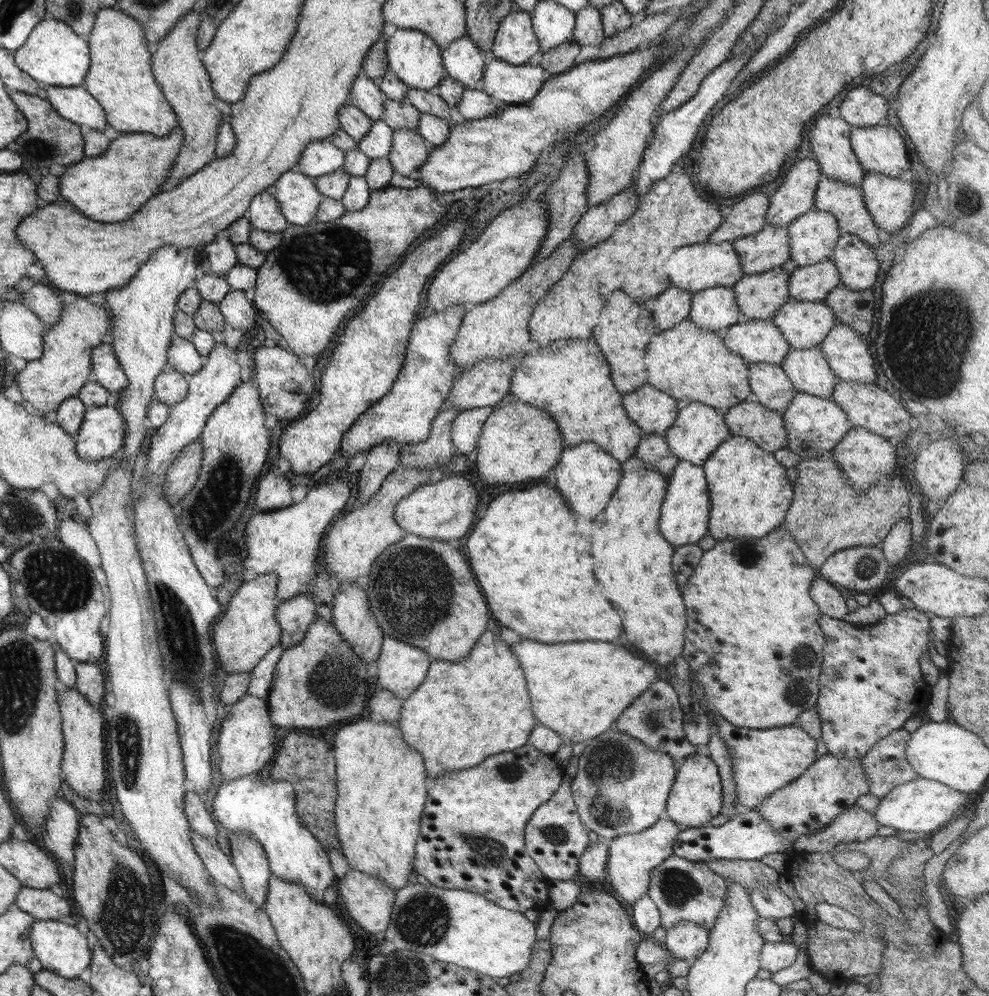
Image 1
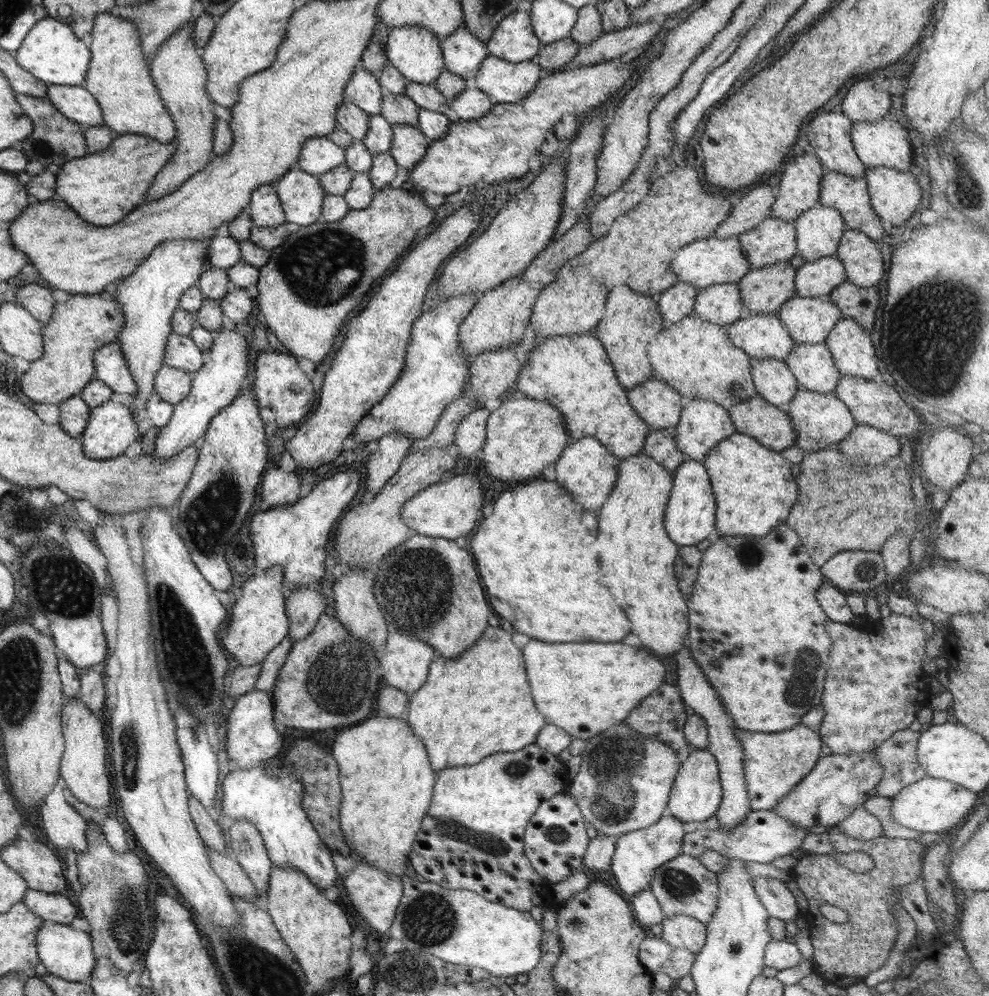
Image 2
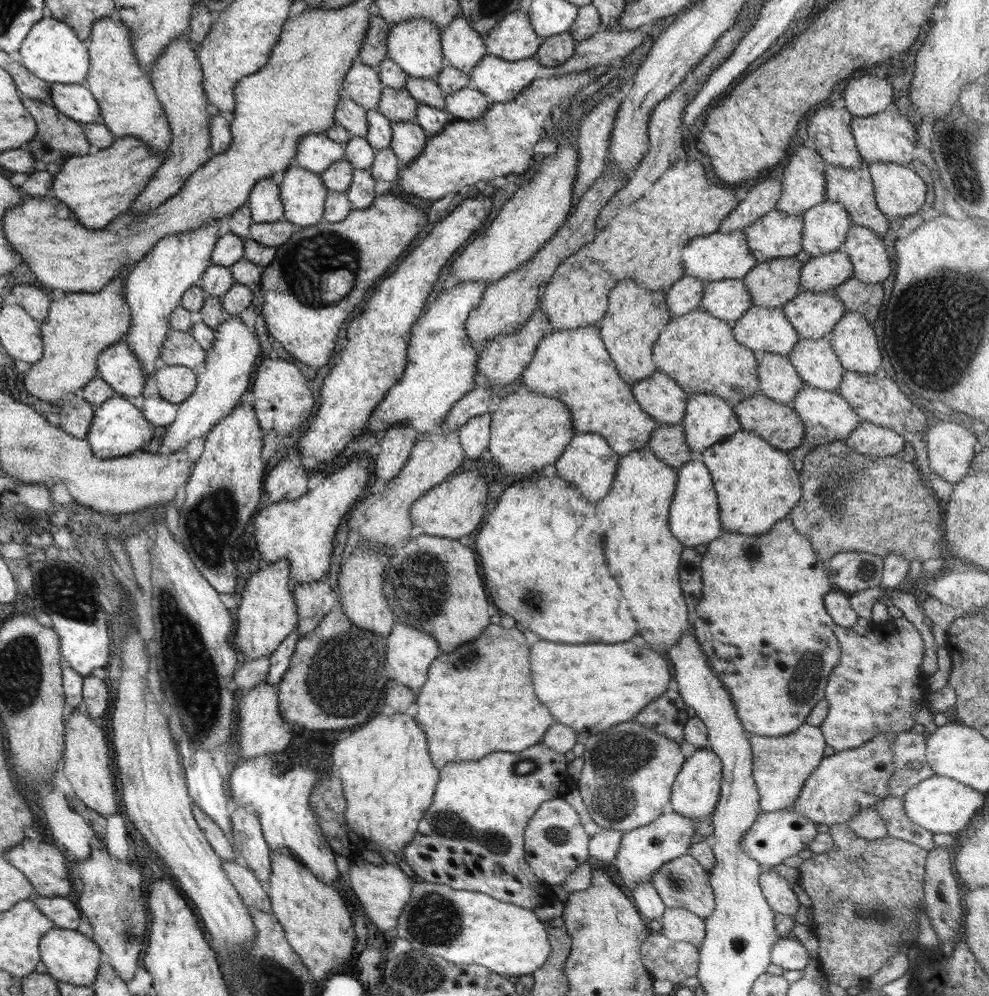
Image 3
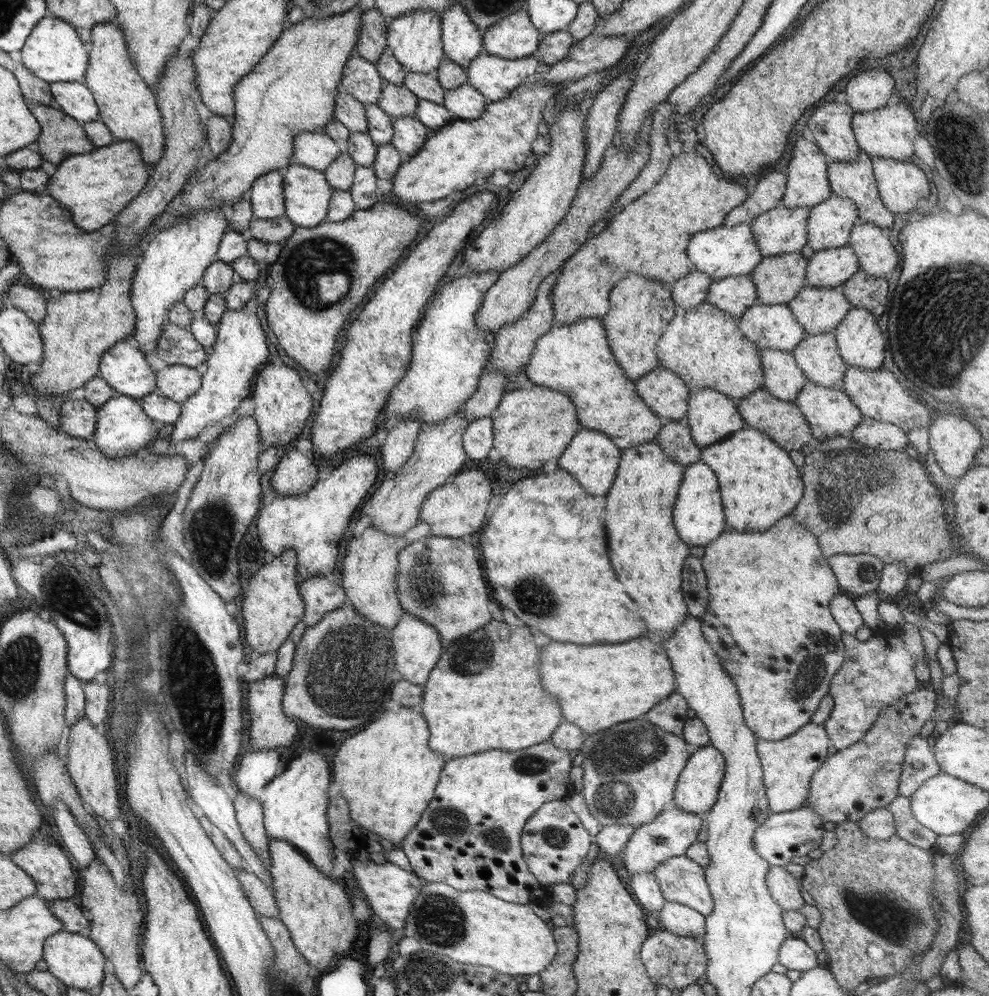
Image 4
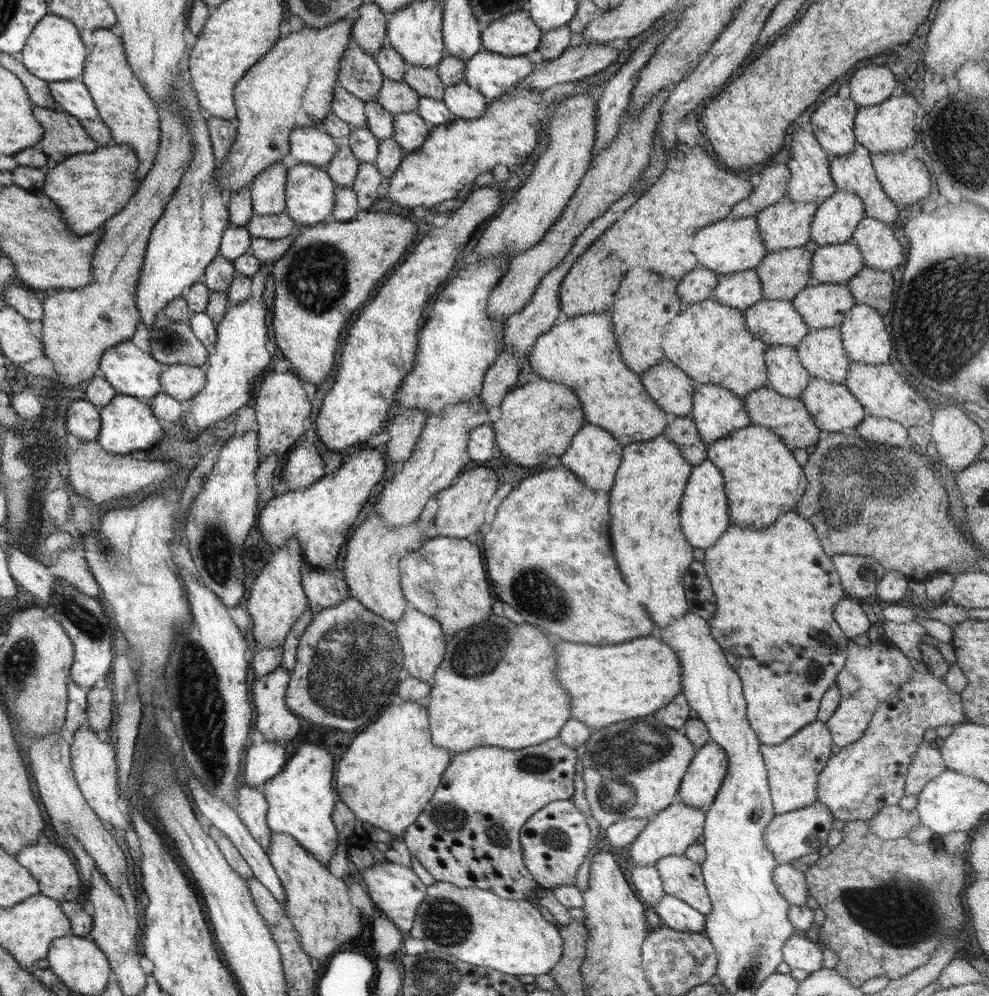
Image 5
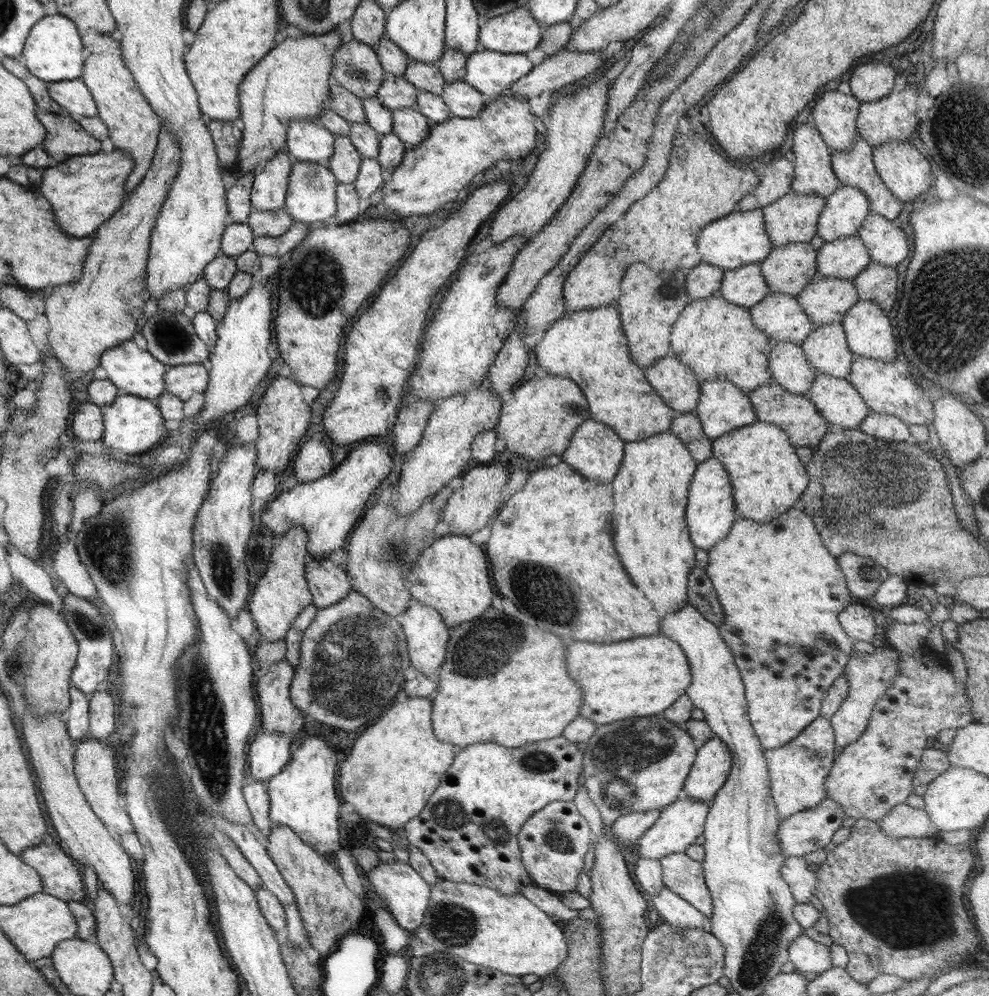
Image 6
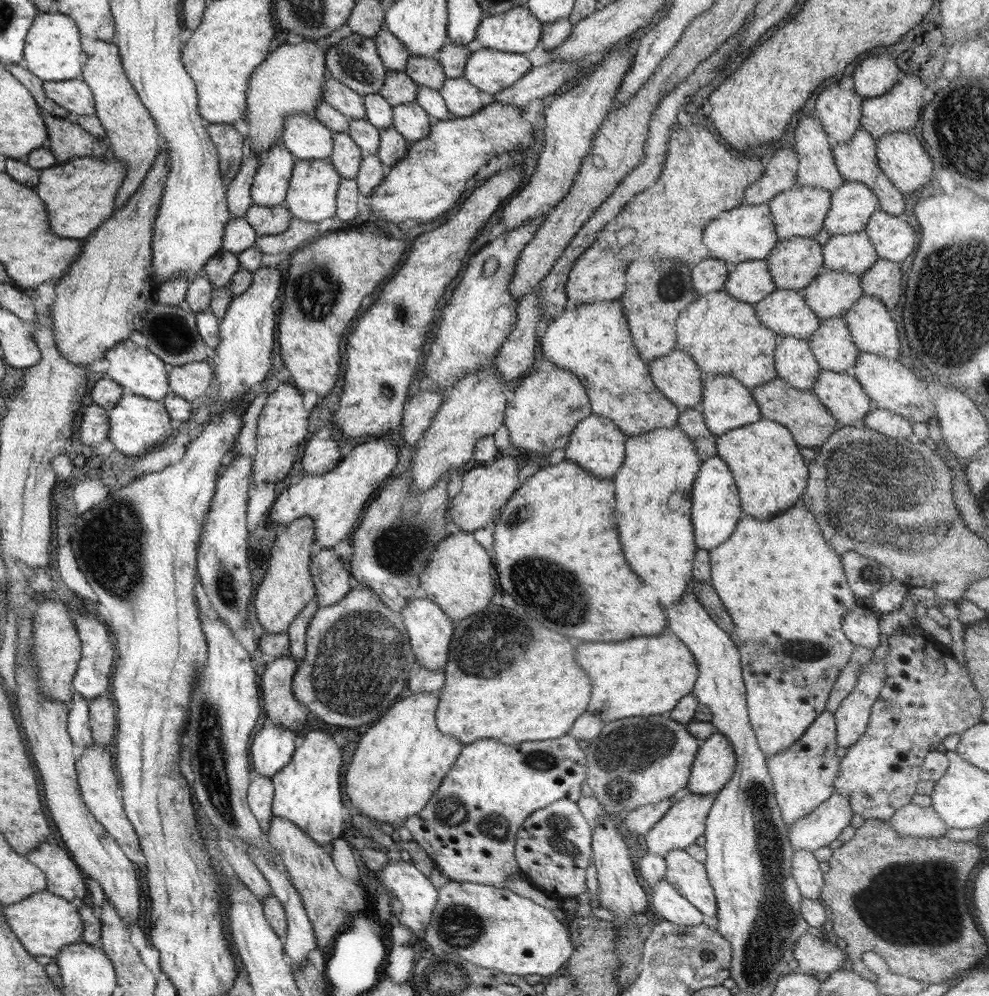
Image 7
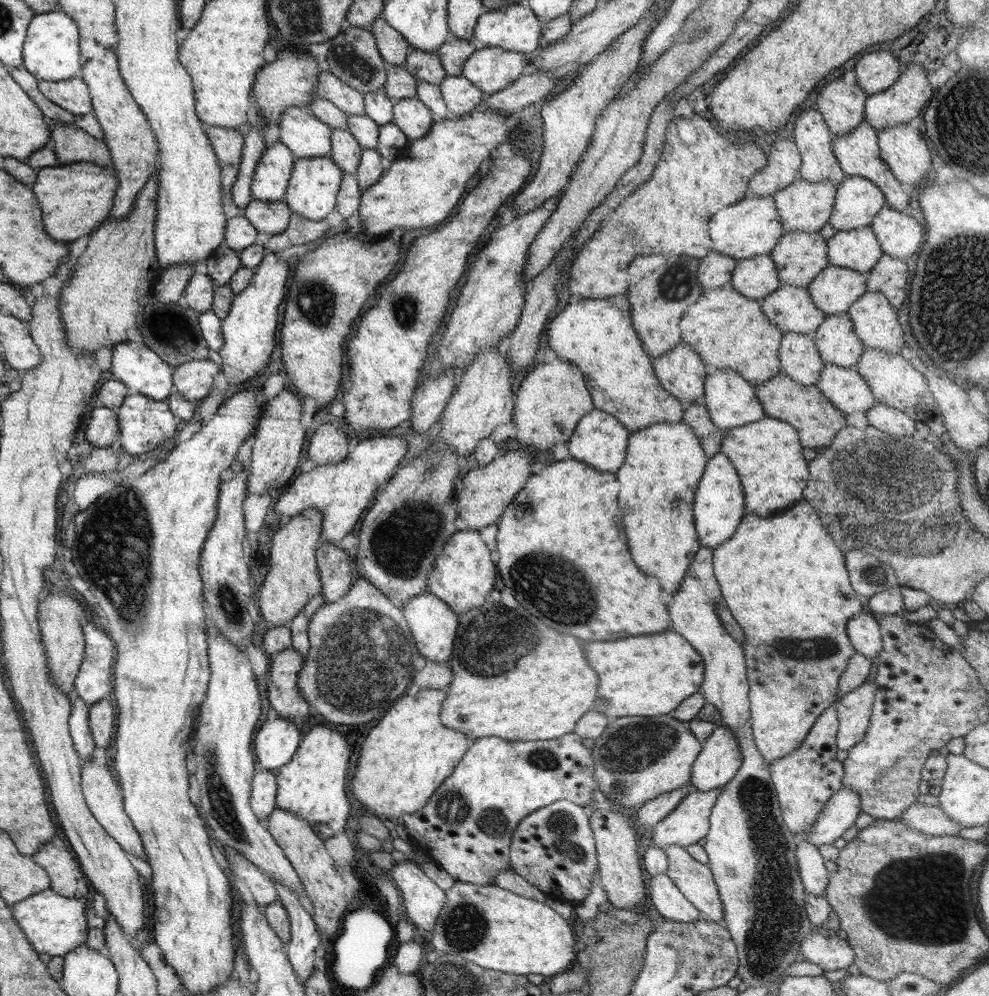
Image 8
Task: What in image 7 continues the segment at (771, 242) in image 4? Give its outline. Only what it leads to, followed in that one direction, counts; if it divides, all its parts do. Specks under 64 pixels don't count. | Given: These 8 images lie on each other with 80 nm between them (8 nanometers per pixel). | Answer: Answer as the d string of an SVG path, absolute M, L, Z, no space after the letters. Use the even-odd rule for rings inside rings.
M796 185L769 200L767 205L770 207L778 240L788 240L795 236L815 237L822 230L823 220L830 210L831 194L825 188Z

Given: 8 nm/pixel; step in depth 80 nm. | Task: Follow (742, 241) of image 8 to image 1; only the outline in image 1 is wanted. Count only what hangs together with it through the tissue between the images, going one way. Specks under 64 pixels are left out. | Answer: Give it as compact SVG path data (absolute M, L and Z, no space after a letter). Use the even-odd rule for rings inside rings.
M707 241L677 248L665 262L665 273L671 286L692 293L718 286L733 286L744 276L733 243L724 241L720 244Z

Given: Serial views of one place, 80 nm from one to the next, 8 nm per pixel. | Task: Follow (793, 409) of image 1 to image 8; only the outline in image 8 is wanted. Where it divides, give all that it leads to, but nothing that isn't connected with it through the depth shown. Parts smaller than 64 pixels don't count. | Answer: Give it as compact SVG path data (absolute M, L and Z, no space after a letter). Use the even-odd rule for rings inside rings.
M825 364L824 368L820 371L819 379L815 384L822 394L845 416L851 413L863 412L866 413L877 404L874 394L870 390L869 384L858 374L856 368L840 368L831 364Z

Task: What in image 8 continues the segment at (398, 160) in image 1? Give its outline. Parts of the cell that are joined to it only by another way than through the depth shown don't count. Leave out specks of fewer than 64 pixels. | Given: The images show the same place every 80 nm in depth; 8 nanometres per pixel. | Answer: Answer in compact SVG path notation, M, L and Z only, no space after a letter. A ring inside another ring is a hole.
M417 97L403 98L393 103L392 122L413 141L428 134L434 117L430 108Z

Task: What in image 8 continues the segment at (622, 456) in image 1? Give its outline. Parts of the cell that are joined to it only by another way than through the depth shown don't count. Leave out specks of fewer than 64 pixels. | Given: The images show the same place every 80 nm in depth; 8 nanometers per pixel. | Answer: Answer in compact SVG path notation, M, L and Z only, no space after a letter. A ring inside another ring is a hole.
M627 295L602 300L582 298L567 300L546 323L549 352L577 366L589 387L594 409L614 416L630 433L659 423L679 424L685 406L675 396L662 388L654 374L652 358L642 348L637 332L632 326L630 303Z

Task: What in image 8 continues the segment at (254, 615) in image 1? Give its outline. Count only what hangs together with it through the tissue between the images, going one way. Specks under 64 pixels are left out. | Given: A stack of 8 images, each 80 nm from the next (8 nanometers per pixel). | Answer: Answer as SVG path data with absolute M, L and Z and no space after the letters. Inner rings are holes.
M307 508L280 527L271 538L270 568L258 593L258 606L268 630L263 636L262 649L270 656L291 648L288 623L299 614L306 603L321 592L316 550L321 541L322 515L317 508Z

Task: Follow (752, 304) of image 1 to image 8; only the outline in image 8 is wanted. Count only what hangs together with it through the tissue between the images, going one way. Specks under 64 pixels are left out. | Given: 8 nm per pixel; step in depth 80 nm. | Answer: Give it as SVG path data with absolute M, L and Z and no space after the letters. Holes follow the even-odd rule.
M786 232L769 257L777 266L780 284L807 288L829 266L827 240L819 232Z

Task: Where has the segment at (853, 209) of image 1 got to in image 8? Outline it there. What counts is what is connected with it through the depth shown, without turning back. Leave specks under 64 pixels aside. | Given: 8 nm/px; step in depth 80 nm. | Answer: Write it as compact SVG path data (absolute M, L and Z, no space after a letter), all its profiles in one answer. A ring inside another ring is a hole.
M863 120L848 135L836 137L833 140L832 148L846 177L867 178L882 191L886 199L886 206L894 208L896 211L907 211L910 202L910 191L891 173L890 167L882 160L877 130L872 128L866 120Z

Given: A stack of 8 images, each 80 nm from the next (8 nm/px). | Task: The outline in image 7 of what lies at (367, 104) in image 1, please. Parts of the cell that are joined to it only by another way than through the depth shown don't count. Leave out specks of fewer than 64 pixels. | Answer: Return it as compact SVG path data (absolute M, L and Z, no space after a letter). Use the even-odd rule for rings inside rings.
M351 31L348 36L327 49L325 61L332 77L362 96L378 94L384 84L387 69L384 67L380 56L378 56L372 38L366 38Z

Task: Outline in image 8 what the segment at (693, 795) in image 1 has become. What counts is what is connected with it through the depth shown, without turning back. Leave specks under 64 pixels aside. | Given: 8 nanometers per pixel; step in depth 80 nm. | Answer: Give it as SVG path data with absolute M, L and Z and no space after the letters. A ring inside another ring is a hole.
M718 724L716 730L701 745L701 753L698 754L691 768L691 779L697 790L708 792L709 790L720 789L738 772L742 764L741 752L737 738L731 730Z

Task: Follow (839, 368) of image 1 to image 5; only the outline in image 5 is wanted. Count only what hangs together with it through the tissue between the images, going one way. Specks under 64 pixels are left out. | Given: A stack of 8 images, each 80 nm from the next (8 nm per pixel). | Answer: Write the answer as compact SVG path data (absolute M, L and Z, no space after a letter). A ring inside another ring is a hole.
M855 304L839 324L844 350L851 361L860 364L886 364L892 352L892 338L875 308Z

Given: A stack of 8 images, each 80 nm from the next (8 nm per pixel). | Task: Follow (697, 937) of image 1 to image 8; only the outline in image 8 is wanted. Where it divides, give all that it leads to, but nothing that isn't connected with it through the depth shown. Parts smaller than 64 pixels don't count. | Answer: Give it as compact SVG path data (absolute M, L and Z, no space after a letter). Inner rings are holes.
M666 873L652 876L648 894L650 902L654 904L654 910L666 921L694 923L706 919L704 914L682 895Z

